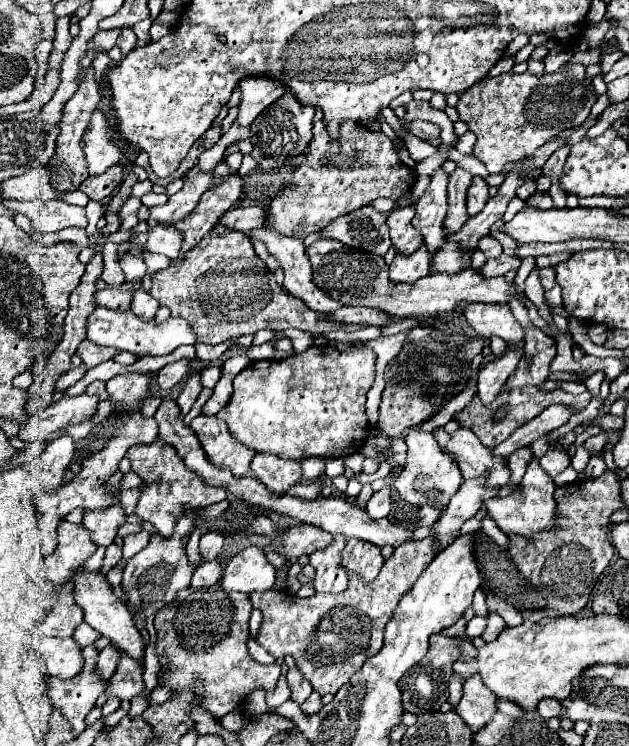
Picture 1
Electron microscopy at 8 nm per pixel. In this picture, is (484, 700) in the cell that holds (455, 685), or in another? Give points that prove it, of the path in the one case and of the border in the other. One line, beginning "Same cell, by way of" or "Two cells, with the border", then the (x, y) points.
Two cells, with the border (455, 709), (455, 706), (461, 701), (462, 698), (464, 679)

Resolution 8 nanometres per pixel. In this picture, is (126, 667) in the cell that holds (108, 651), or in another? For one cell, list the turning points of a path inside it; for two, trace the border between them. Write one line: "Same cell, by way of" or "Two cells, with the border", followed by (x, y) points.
Two cells, with the border (105, 682), (111, 679), (111, 676), (115, 673), (115, 670), (117, 669), (119, 653), (117, 652), (116, 647)

